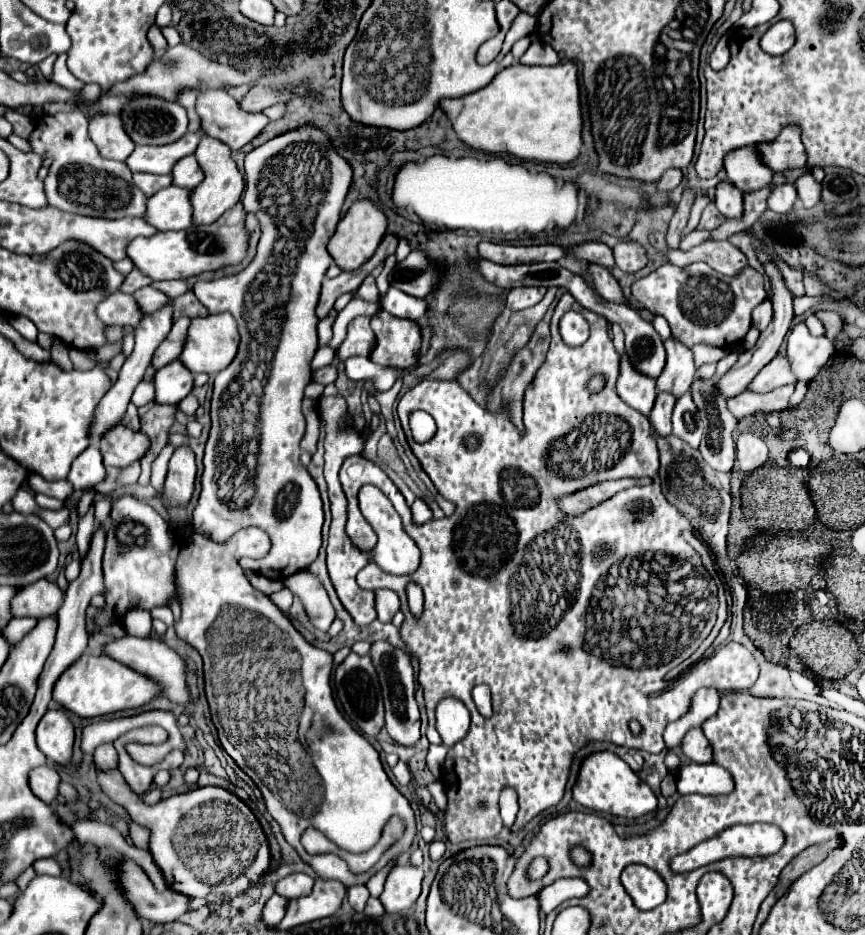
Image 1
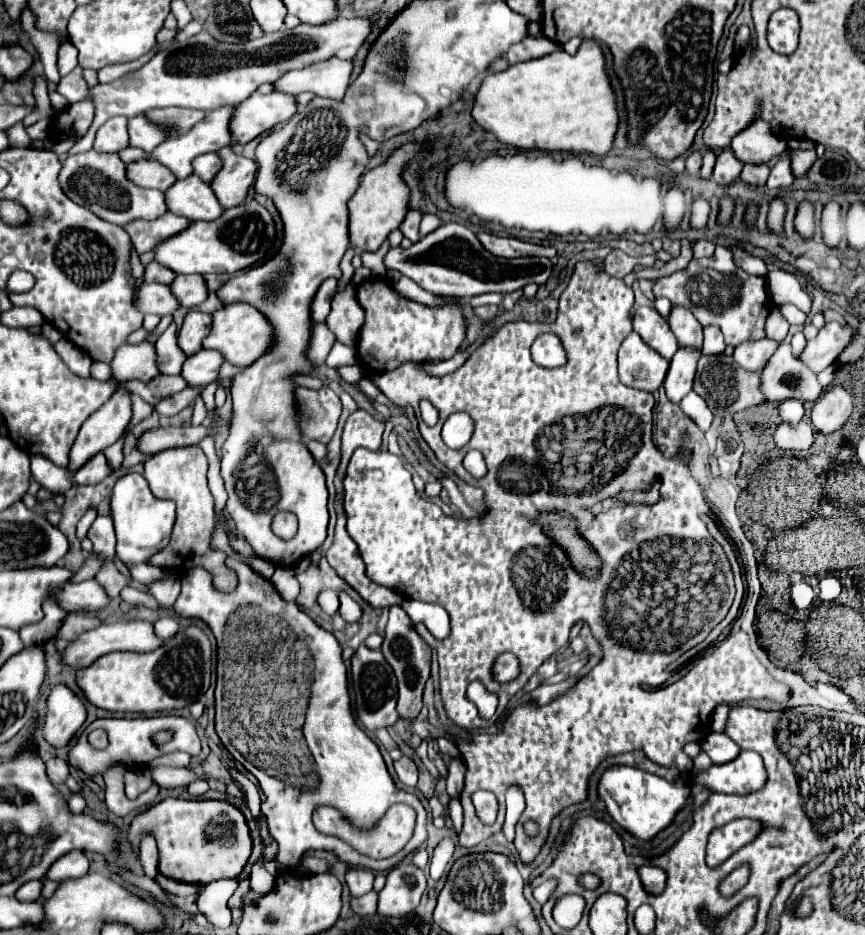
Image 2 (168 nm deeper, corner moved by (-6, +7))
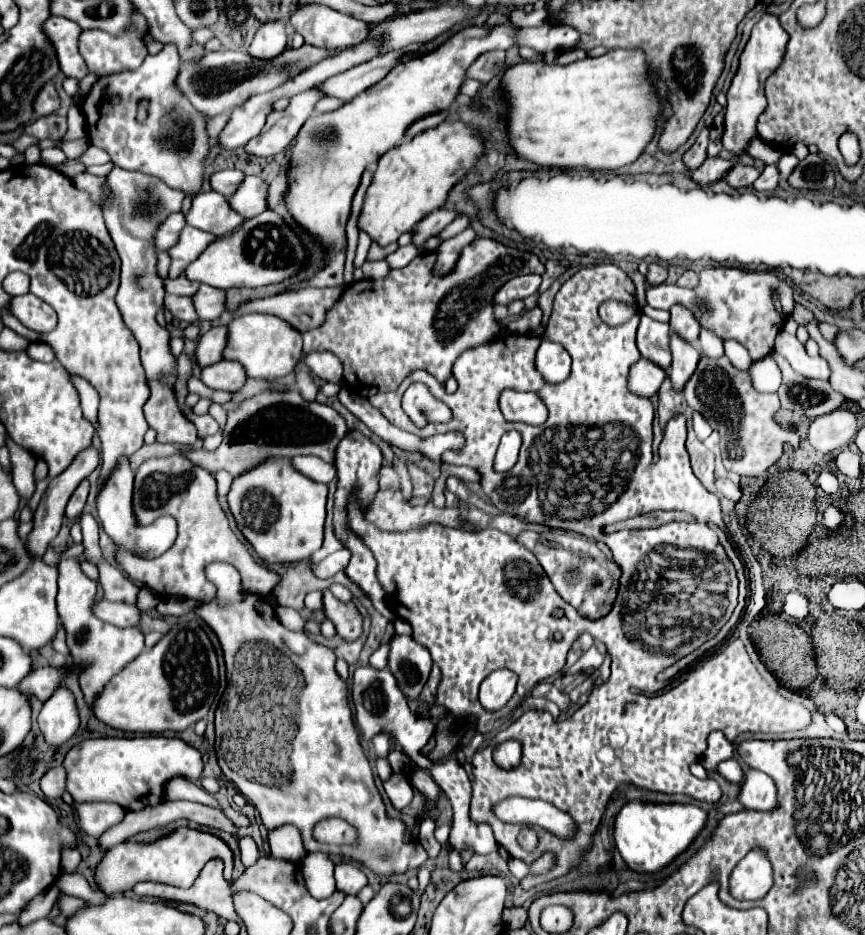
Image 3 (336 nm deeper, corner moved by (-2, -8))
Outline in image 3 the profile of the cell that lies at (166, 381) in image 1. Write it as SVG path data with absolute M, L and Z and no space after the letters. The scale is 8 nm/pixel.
M221 360L213 366L207 366L201 374L201 380L213 390L237 392L247 382L247 374L243 372L243 366L239 362Z

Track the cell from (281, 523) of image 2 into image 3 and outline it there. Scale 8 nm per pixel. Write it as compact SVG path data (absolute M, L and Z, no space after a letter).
M185 456L149 458L135 472L133 512L139 526L155 522L159 516L173 516L177 520L177 540L169 552L159 558L139 558L125 548L117 546L115 560L127 572L129 578L139 580L159 596L183 596L211 602L217 588L205 578L205 566L211 562L229 562L241 574L241 588L247 594L269 596L271 588L279 582L279 576L257 564L243 542L229 528L229 520L217 500L217 484L213 474L191 464Z

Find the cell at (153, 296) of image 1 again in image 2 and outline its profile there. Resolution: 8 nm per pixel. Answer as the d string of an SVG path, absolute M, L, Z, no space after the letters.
M177 275L171 285L171 293L179 297L181 307L197 307L207 297L207 287L201 275Z

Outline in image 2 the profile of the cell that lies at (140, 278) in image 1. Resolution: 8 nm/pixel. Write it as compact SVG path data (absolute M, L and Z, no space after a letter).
M151 261L147 267L145 267L145 275L143 275L143 281L155 281L155 283L171 283L175 277L173 271L169 271L167 267L159 265L157 261Z

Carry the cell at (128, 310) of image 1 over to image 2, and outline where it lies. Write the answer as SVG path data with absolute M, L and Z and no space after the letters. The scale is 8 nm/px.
M143 283L143 285L139 285L139 289L135 293L135 299L133 299L133 305L143 315L153 313L153 315L159 315L159 317L169 315L179 307L179 303L173 297L173 293L169 291L169 287L159 285L159 283L151 283L151 285Z

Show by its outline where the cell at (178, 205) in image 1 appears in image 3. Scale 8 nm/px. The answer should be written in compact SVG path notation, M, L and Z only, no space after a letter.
M201 192L193 198L193 206L189 214L185 216L185 222L195 228L203 228L215 236L231 234L239 224L243 224L245 218L241 218L229 204L225 196L219 196L217 192Z

